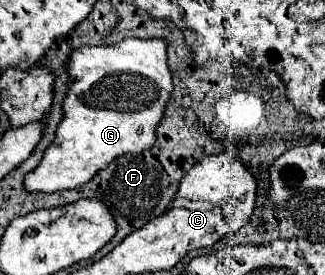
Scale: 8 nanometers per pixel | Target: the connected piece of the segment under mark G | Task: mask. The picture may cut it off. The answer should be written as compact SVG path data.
M126 38L112 46L82 46L78 50L72 50L66 62L66 72L70 82L62 102L64 116L56 128L52 144L44 152L44 158L24 178L24 190L28 192L50 194L58 190L76 188L88 182L98 170L102 170L114 158L150 148L156 138L154 130L162 118L164 104L168 102L172 90L172 76L166 64L166 42L156 38Z

